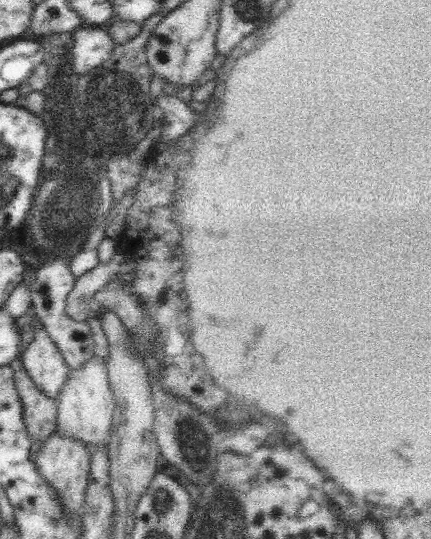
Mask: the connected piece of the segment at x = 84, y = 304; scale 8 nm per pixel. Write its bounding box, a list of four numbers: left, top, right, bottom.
[65,263,113,321]

